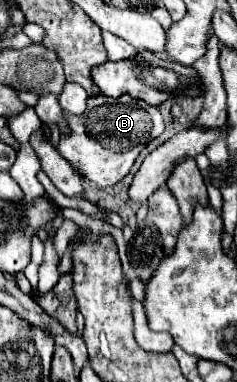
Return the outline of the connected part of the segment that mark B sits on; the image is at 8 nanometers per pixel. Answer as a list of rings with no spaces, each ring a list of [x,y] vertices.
[[[94,96],[88,98],[86,114],[74,116],[64,112],[64,116],[68,116],[68,124],[72,124],[72,136],[62,136],[58,150],[74,170],[100,188],[118,184],[130,172],[142,148],[164,132],[160,110],[130,96]]]

